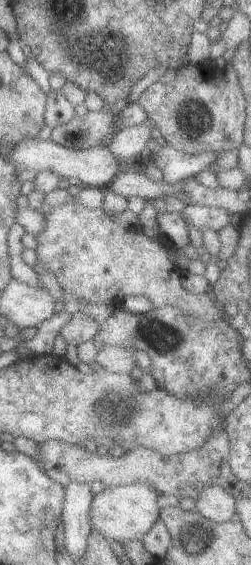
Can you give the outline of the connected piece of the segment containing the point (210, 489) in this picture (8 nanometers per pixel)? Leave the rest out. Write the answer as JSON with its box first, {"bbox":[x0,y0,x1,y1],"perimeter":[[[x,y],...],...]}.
{"bbox":[192,486,235,522],"perimeter":[[[207,486],[192,497],[194,501],[193,511],[211,522],[225,522],[234,515],[235,500],[220,486]]]}

